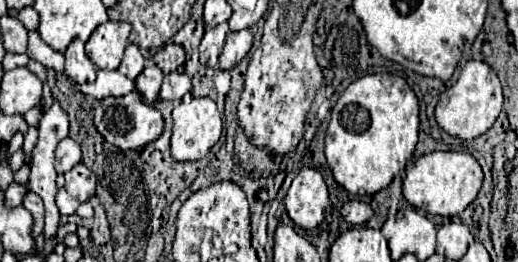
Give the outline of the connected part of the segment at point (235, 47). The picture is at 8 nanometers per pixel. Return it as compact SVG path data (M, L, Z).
M243 28L237 32L229 32L223 52L219 56L219 68L229 70L233 68L251 48L253 44L253 28Z

